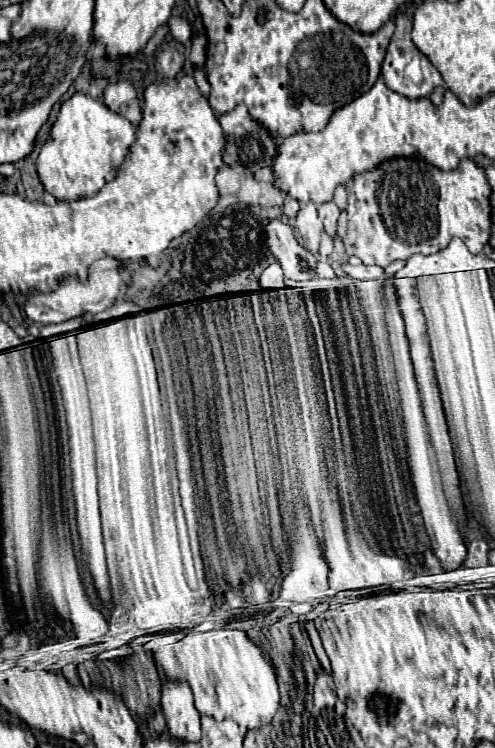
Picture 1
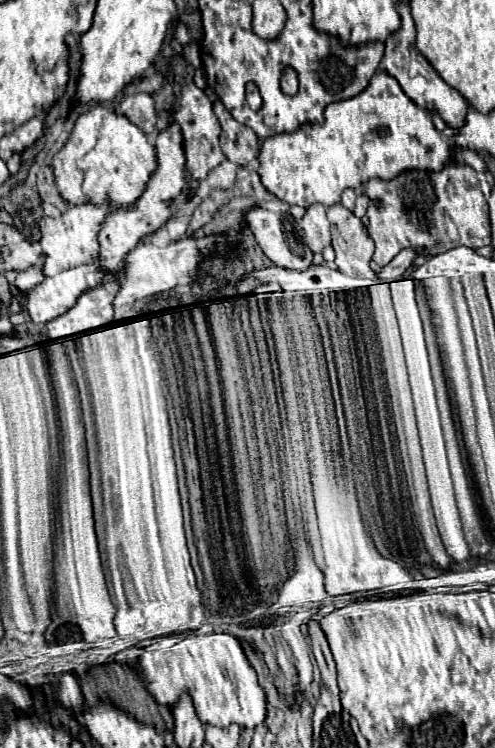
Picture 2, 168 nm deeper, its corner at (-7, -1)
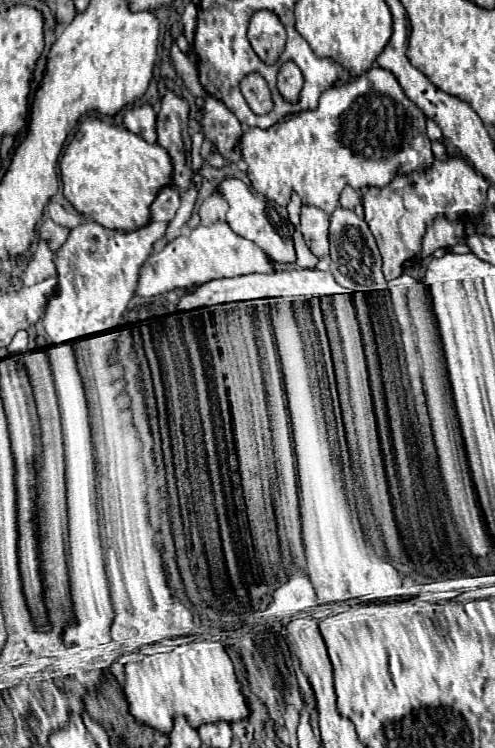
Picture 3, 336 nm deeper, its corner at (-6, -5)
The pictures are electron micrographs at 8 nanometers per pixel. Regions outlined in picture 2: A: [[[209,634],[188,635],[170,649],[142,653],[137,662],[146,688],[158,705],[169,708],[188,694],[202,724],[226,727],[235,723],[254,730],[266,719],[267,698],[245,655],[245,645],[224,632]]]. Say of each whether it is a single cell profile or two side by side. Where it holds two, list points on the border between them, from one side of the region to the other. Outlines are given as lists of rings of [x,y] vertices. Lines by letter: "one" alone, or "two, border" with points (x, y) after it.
A: one

